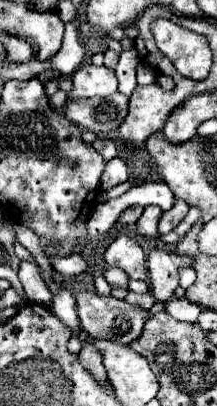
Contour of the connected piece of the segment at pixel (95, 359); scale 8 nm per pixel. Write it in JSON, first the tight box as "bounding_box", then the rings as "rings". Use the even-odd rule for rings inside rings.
{"bounding_box":[80,339,108,381],"rings":[[[84,339],[82,343],[82,351],[80,351],[80,361],[82,365],[86,365],[86,369],[90,369],[90,373],[94,373],[94,377],[98,381],[108,381],[106,379],[106,371],[104,371],[104,365],[102,365],[102,353],[98,351],[98,347],[94,345],[92,339]]]}

